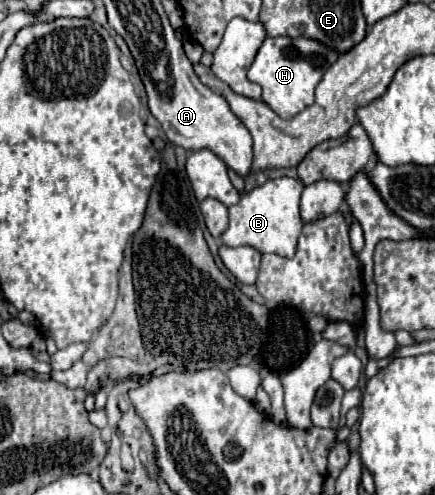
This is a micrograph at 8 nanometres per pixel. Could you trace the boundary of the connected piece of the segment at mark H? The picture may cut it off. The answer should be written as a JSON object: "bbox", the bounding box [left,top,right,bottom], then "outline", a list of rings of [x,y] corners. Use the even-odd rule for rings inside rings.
{"bbox":[248,38,338,118],"outline":[[[266,38],[248,70],[248,80],[260,84],[262,102],[280,118],[294,118],[314,102],[314,88],[322,74],[338,60],[338,54],[310,38]]]}

